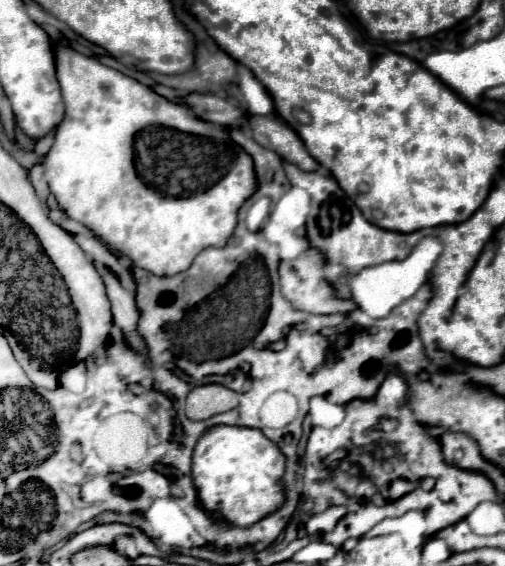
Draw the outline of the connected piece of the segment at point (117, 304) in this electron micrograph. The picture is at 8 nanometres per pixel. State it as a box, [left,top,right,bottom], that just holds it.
[103,268,145,354]

